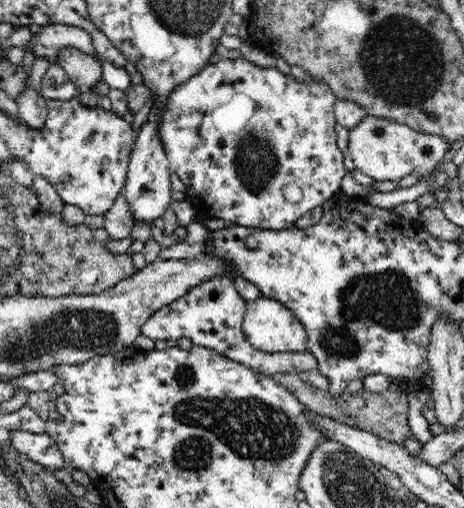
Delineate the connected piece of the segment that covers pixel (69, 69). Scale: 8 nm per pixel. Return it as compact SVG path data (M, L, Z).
M64 47L55 63L66 72L66 75L77 87L90 90L103 80L102 63L91 55L82 53L75 47Z

